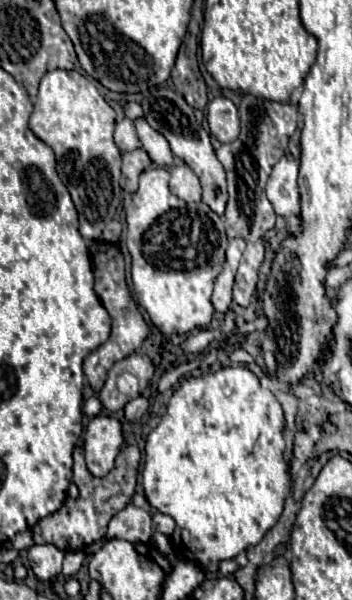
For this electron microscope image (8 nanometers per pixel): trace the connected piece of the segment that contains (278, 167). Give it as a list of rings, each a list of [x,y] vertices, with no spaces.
[[[283,156],[275,166],[267,180],[265,192],[269,202],[275,208],[275,214],[299,216],[299,188],[297,188],[297,170],[299,160],[291,156]]]

